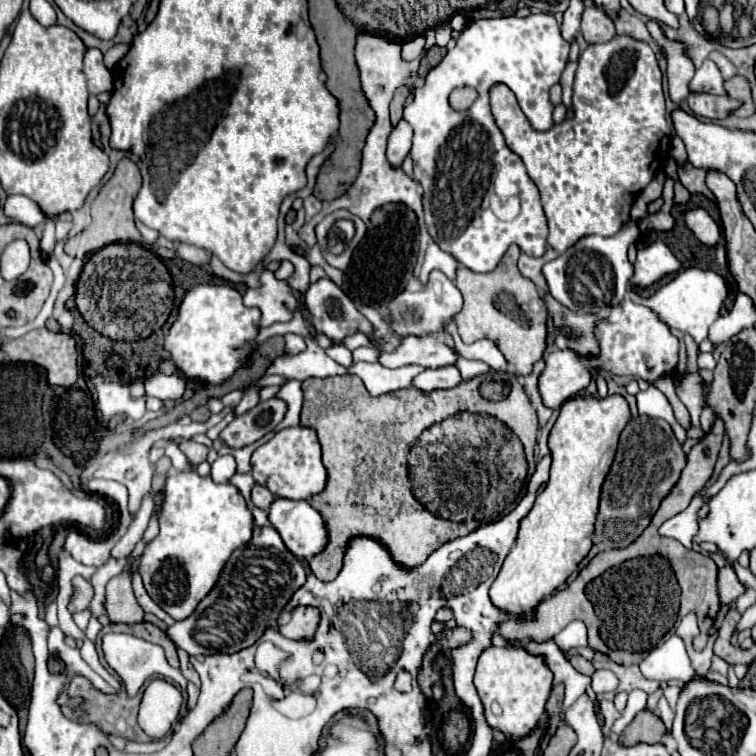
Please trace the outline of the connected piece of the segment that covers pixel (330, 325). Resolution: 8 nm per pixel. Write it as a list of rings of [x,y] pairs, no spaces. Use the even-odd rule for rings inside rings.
[[[328,277],[318,279],[304,293],[304,305],[310,311],[310,321],[316,331],[334,341],[342,341],[354,331],[372,331],[366,317],[354,307],[350,297]]]

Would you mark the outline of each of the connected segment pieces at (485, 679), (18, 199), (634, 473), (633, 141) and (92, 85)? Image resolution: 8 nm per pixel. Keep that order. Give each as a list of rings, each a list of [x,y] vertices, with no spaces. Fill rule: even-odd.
[[[508,645],[508,647],[488,647],[478,657],[478,667],[474,675],[474,685],[484,703],[484,715],[490,727],[500,729],[510,737],[526,737],[544,713],[544,705],[552,689],[552,671],[542,655],[532,655],[530,651]]]
[[[10,195],[6,199],[4,213],[12,221],[28,225],[28,227],[36,227],[36,225],[40,225],[44,221],[44,215],[42,215],[40,207],[34,201],[30,201],[28,197],[24,197],[24,195]]]
[[[640,415],[632,419],[622,435],[612,469],[602,485],[600,511],[596,517],[596,543],[604,547],[628,547],[648,527],[660,501],[676,485],[686,465],[682,445],[674,437],[670,425],[662,419]]]
[[[616,35],[612,41],[608,43],[600,43],[600,45],[590,45],[578,59],[578,71],[576,71],[576,77],[574,77],[573,83],[573,96],[572,107],[574,112],[574,119],[566,119],[562,123],[556,123],[552,129],[548,131],[536,131],[532,129],[530,121],[526,119],[524,111],[520,109],[518,101],[516,101],[516,95],[504,85],[504,83],[496,83],[490,87],[490,109],[492,109],[492,117],[494,117],[494,123],[498,125],[498,129],[502,131],[504,139],[506,139],[506,145],[510,151],[514,151],[526,171],[528,171],[528,177],[536,183],[538,187],[538,193],[540,193],[540,205],[544,209],[544,215],[546,215],[546,221],[548,221],[548,245],[556,251],[556,253],[562,253],[566,251],[568,247],[572,247],[572,243],[576,243],[580,237],[586,237],[586,235],[602,235],[602,237],[610,237],[610,235],[616,235],[628,221],[630,221],[630,209],[638,197],[638,193],[654,179],[654,175],[658,173],[660,169],[660,159],[662,159],[662,167],[664,163],[668,161],[668,145],[670,145],[670,139],[672,139],[672,129],[666,121],[666,107],[664,107],[664,93],[662,93],[662,73],[658,69],[658,63],[656,63],[656,57],[654,57],[654,51],[642,43],[642,41],[634,41],[632,37],[620,37]]]
[[[88,49],[84,55],[84,73],[88,77],[88,91],[98,95],[102,91],[112,91],[112,73],[102,61],[98,49]]]

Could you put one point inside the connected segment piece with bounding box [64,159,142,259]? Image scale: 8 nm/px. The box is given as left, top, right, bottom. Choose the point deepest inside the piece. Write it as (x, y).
(112, 219)

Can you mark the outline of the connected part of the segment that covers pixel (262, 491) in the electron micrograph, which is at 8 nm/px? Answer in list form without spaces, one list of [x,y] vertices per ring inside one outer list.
[[[254,485],[254,487],[252,487],[252,503],[254,503],[256,507],[268,509],[272,501],[274,501],[274,495],[272,495],[266,487],[262,487],[262,485]]]

